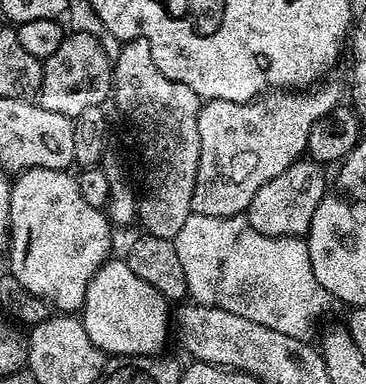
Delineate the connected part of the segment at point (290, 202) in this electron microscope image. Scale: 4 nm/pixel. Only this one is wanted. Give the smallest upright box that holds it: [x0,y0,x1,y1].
[246,157,326,238]

